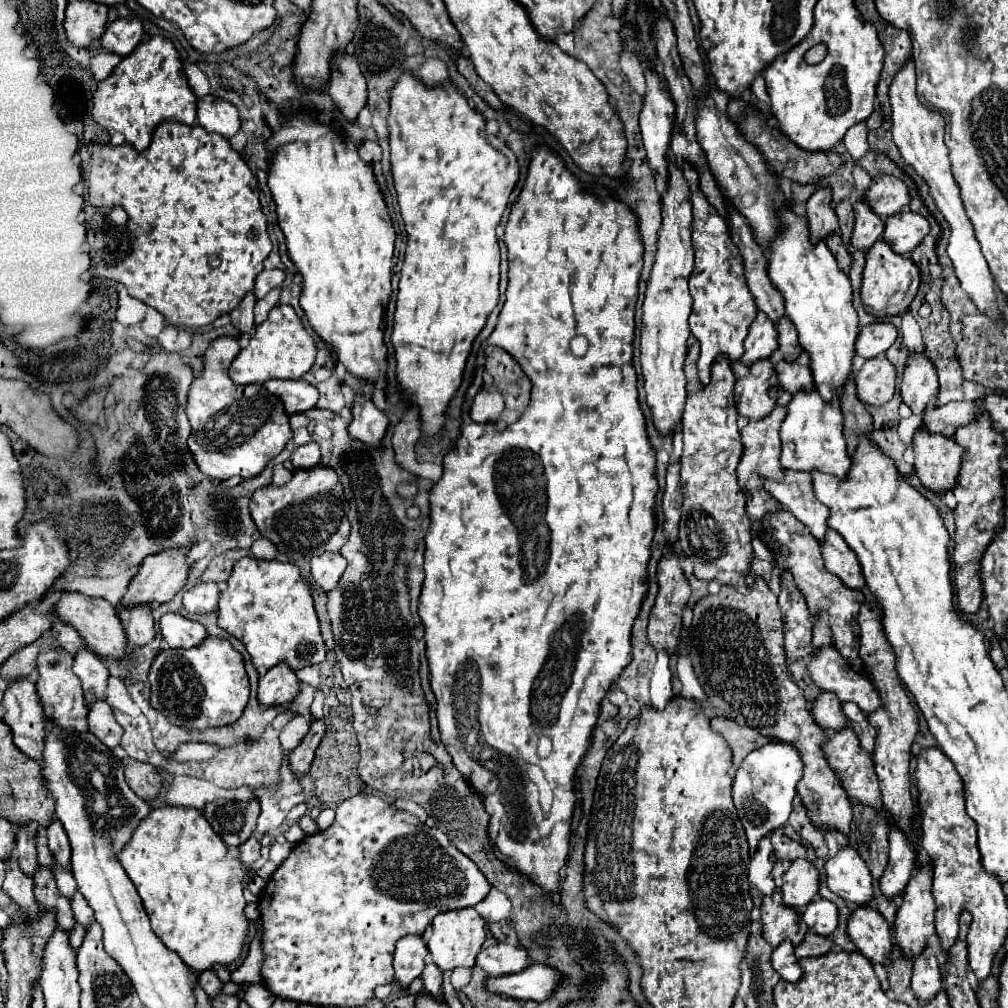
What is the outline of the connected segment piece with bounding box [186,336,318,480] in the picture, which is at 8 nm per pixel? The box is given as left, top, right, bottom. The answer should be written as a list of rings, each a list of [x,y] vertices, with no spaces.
[[[216,338],[204,352],[204,370],[194,378],[188,396],[188,420],[192,434],[188,448],[194,454],[196,464],[210,478],[226,480],[230,476],[252,478],[260,474],[274,456],[278,456],[288,440],[292,440],[292,428],[288,414],[306,412],[316,406],[318,390],[306,380],[268,380],[264,386],[238,386],[230,380],[228,368],[238,356],[240,346],[236,338]]]

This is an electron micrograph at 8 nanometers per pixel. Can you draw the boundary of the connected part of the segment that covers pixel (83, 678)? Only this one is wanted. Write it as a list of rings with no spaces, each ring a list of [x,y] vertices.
[[[82,650],[74,656],[74,674],[82,682],[84,700],[88,708],[98,700],[106,700],[108,668],[92,650]]]

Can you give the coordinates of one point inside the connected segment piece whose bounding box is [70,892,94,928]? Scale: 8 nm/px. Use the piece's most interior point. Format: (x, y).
(82, 912)

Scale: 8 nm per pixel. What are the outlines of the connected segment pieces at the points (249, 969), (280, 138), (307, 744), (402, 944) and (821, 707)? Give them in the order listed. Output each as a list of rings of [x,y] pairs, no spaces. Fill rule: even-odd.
[[[260,932],[258,936],[250,942],[250,950],[248,950],[248,956],[244,958],[244,962],[232,972],[232,982],[236,984],[242,984],[246,980],[254,980],[254,982],[260,982],[260,966],[262,966],[262,948],[260,948]]]
[[[290,106],[288,112],[290,118],[286,124],[270,136],[272,144],[280,146],[280,150],[272,154],[268,186],[272,190],[272,200],[276,202],[278,224],[286,236],[288,256],[304,278],[300,306],[314,332],[332,352],[336,352],[338,364],[356,378],[374,384],[388,372],[388,348],[384,344],[382,318],[392,294],[390,282],[396,232],[388,218],[372,168],[360,160],[356,146],[352,142],[344,142],[336,132],[322,126],[312,116],[298,112],[298,108]]]
[[[312,720],[310,732],[304,736],[300,746],[294,748],[288,754],[292,772],[296,772],[298,776],[304,776],[310,770],[310,764],[314,760],[314,752],[316,752],[316,748],[318,748],[318,744],[320,744],[324,734],[326,734],[326,724],[322,720]]]
[[[404,936],[396,942],[394,950],[394,980],[404,988],[422,974],[428,948],[420,936]]]
[[[820,692],[810,708],[814,720],[824,728],[824,730],[840,730],[848,724],[846,716],[840,710],[840,700],[832,692]]]

